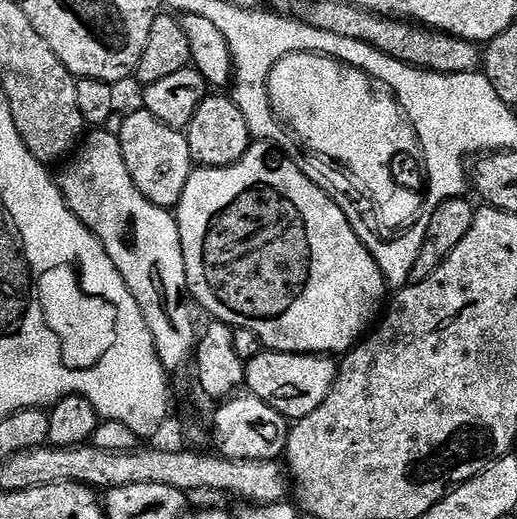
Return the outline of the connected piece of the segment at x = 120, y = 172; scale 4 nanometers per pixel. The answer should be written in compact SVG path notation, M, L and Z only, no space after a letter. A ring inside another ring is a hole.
M95 128L86 135L82 143L83 151L82 146L78 151L79 159L76 162L68 161L62 167L63 179L60 177L57 185L63 192L67 207L95 233L109 260L113 260L117 272L121 272L129 292L133 292L133 300L137 300L145 316L145 324L149 324L149 332L153 332L155 347L164 370L174 372L183 370L186 366L188 369L192 365L197 345L197 326L195 330L195 322L191 319L191 310L187 307L188 299L185 297L188 293L187 273L179 223L171 210L162 210L160 206L141 196L141 192L133 184L133 176L129 176L129 168L125 168L119 135L112 131L110 134L109 131L107 128Z

